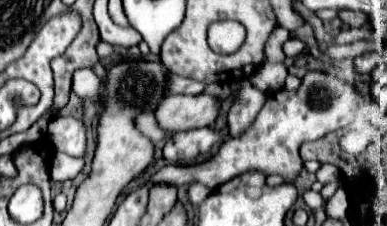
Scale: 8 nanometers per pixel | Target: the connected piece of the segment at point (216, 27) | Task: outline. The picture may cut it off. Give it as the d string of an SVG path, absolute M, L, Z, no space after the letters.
M216 21L208 29L208 43L212 47L212 41L244 41L246 29L238 21Z

